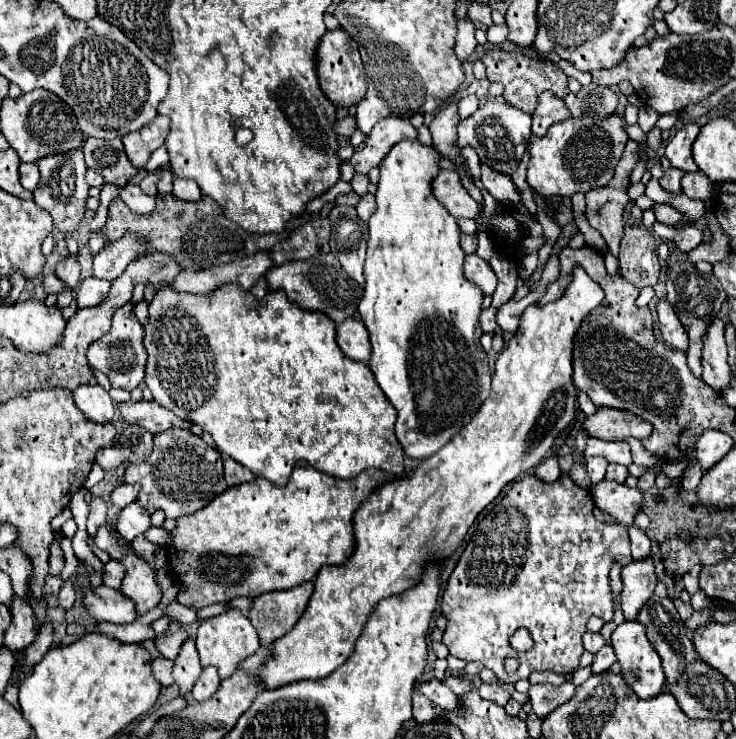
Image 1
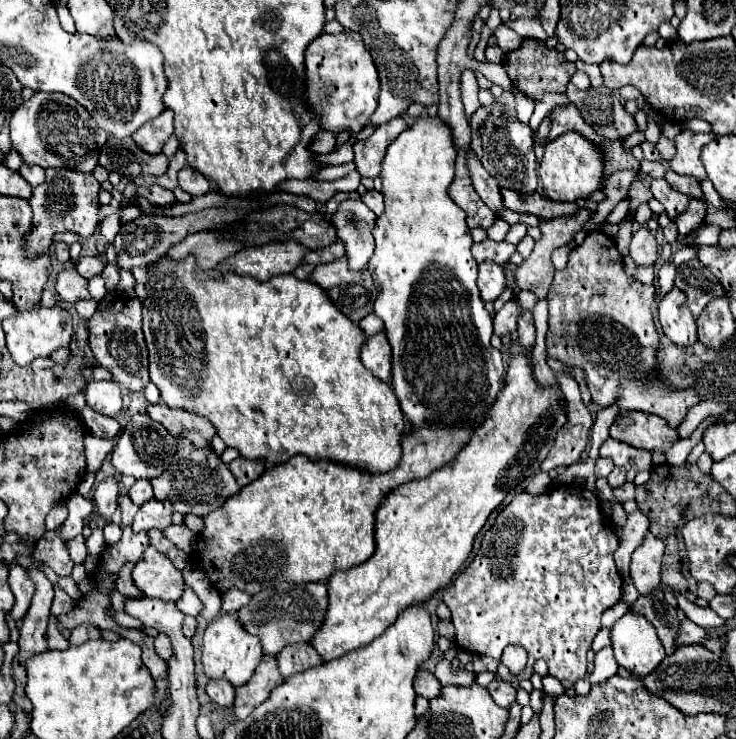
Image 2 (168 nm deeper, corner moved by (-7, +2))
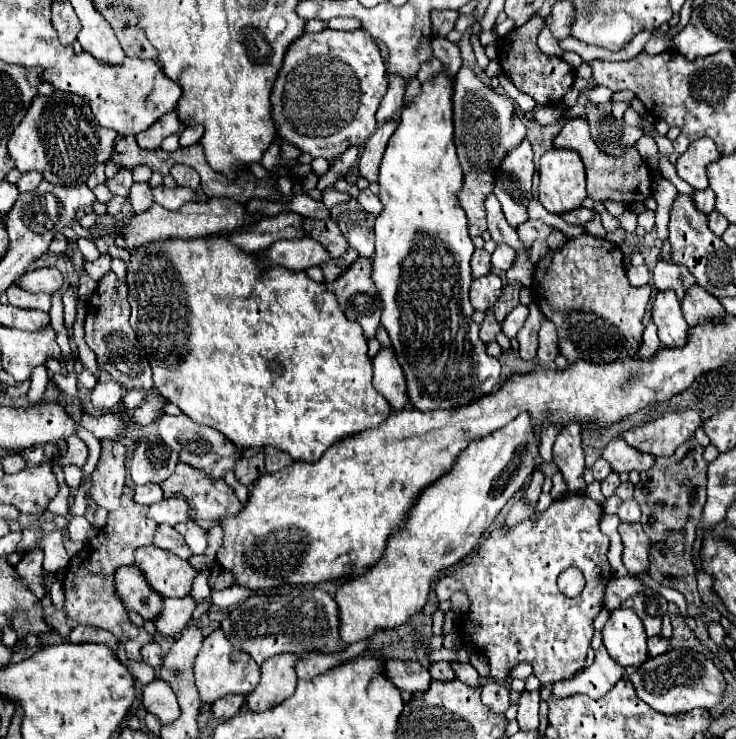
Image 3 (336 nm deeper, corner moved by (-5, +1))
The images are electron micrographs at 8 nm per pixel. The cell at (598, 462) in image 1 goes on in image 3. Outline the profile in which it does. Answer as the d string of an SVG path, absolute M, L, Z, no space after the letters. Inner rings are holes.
M602 457L596 461L596 465L592 467L592 471L594 471L594 479L596 481L602 481L606 475L610 475L612 473L612 467L610 467L610 463L606 463Z

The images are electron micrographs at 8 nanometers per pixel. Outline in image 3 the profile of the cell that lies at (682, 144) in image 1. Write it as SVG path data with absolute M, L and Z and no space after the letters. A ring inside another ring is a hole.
M702 137L694 141L684 155L680 155L676 163L678 175L690 183L694 189L706 189L708 187L708 177L706 177L706 167L714 163L720 157L714 141L708 137Z

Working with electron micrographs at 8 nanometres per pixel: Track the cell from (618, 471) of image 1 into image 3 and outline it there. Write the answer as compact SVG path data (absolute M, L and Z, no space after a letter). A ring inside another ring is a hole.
M610 473L610 475L608 475L600 485L602 485L602 493L604 493L604 497L612 497L614 491L616 491L616 487L620 485L618 473Z

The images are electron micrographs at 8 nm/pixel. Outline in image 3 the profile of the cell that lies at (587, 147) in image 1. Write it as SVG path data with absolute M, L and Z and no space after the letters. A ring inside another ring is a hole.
M552 149L540 157L540 183L538 183L538 201L546 211L562 215L570 209L578 209L586 199L586 175L582 159L576 151L570 149Z

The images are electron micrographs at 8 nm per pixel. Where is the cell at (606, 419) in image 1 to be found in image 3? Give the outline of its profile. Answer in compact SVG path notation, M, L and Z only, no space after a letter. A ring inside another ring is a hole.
M698 411L664 413L656 421L626 431L622 439L630 441L630 445L642 453L650 453L654 457L670 457L694 435L702 423L702 413Z

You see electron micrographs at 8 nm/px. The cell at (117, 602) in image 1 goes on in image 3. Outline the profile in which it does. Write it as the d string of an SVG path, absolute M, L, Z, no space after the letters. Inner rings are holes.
M190 595L182 599L164 599L164 609L154 621L158 633L166 637L178 635L190 623L194 607L196 607L196 601Z

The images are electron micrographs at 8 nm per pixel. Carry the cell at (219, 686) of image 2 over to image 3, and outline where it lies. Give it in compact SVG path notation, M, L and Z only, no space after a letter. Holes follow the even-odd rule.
M228 695L228 697L222 697L220 701L214 703L212 713L214 713L216 719L226 721L226 719L234 717L234 715L242 709L244 701L246 701L246 697L242 697L242 695Z

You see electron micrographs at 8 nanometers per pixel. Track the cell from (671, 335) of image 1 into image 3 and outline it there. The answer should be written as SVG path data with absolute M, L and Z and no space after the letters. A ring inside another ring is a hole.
M658 291L652 301L652 321L658 327L658 337L666 347L686 345L688 323L682 317L680 301L674 291Z

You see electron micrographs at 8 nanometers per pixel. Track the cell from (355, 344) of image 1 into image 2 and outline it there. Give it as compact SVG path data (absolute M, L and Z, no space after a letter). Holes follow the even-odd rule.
M384 332L368 336L360 350L362 364L384 382L390 382L390 344Z

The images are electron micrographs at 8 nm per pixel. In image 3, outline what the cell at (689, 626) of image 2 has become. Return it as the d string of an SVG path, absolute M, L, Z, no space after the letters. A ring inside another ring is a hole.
M650 637L650 639L648 639L648 657L660 655L660 653L664 653L666 649L670 649L668 639L662 639L662 637Z

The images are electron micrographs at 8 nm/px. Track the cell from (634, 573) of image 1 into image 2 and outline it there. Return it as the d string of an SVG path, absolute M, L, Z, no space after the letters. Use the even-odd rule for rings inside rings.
M648 534L644 544L634 550L630 576L640 596L648 596L652 590L658 588L660 572L662 572L662 564L660 564L662 554L664 554L664 542L652 534Z

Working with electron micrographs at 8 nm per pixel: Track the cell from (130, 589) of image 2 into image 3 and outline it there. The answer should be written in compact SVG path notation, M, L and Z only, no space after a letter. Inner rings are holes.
M136 565L120 567L116 573L116 591L128 611L136 611L144 617L144 621L154 621L154 617L162 611L164 597L154 593L150 585L146 585L146 577Z

